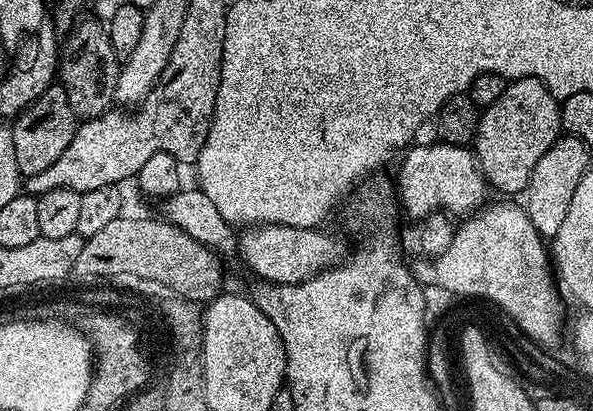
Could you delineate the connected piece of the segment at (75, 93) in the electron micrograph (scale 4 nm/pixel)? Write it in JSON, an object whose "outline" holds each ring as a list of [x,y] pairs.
{"outline":[[[86,18],[74,26],[60,46],[60,61],[57,77],[72,104],[75,119],[98,118],[115,105],[116,80],[122,71],[122,62],[112,48],[112,40],[107,27],[94,18]]]}

